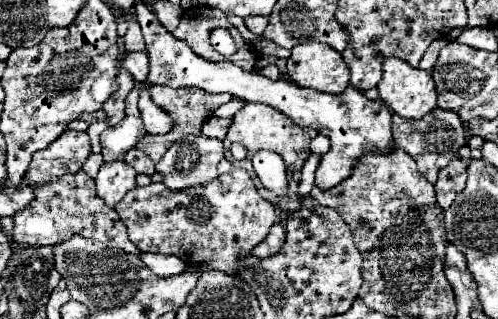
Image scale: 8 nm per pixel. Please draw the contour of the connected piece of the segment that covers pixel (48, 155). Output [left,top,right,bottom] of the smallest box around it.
[23,130,91,190]

